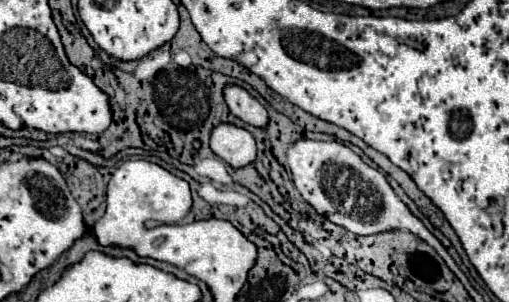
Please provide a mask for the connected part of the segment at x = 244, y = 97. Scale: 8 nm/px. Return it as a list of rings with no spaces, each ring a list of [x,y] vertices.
[[[226,86],[224,100],[226,100],[230,112],[234,116],[238,116],[240,120],[244,120],[252,126],[258,126],[258,128],[264,128],[268,124],[266,108],[254,96],[250,96],[250,92],[244,90],[242,86]]]

